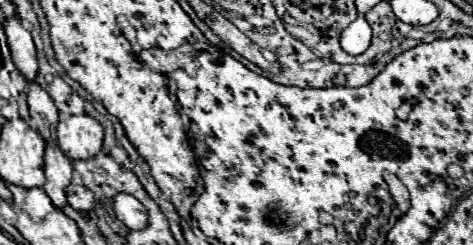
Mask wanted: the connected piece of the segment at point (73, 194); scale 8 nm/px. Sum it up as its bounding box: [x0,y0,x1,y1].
[68,184,94,212]

